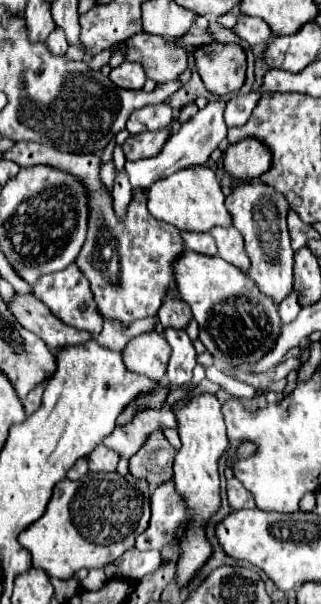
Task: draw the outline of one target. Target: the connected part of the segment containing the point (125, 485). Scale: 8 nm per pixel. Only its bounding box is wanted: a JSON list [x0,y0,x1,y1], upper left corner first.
[19,473,149,579]

